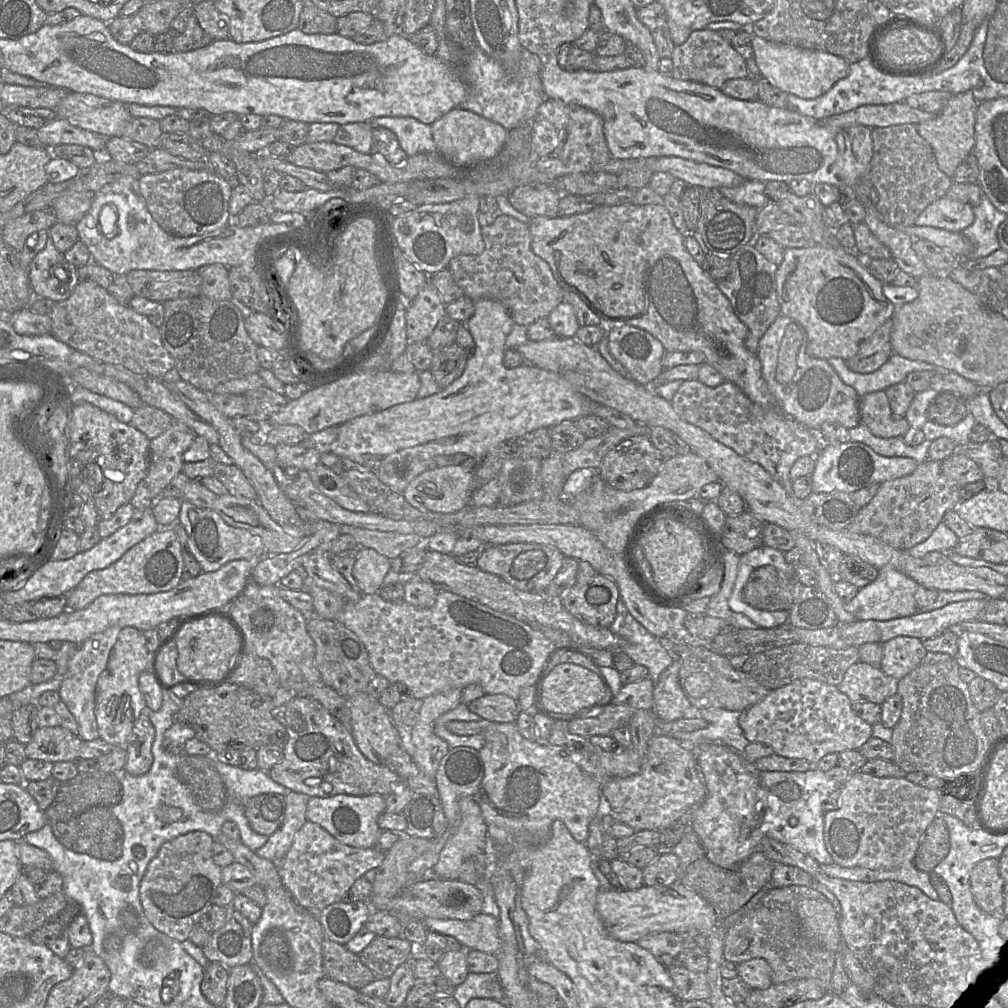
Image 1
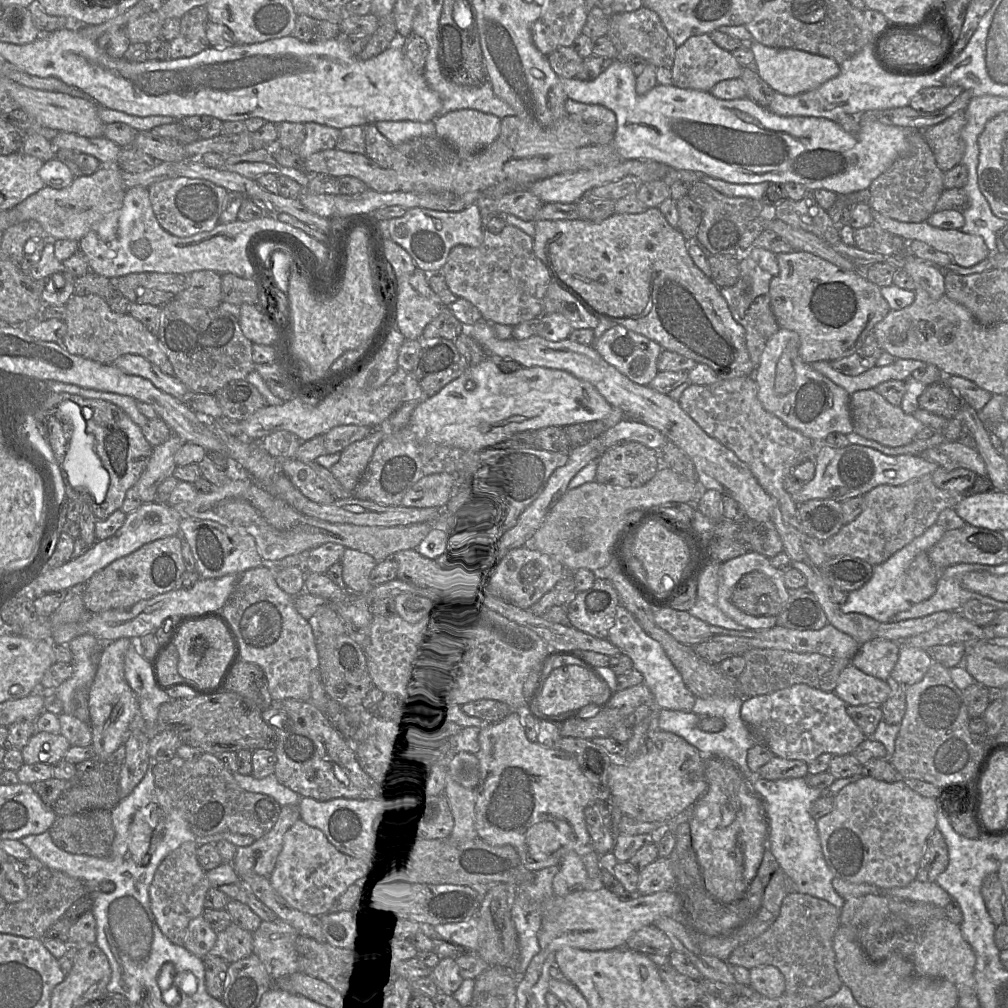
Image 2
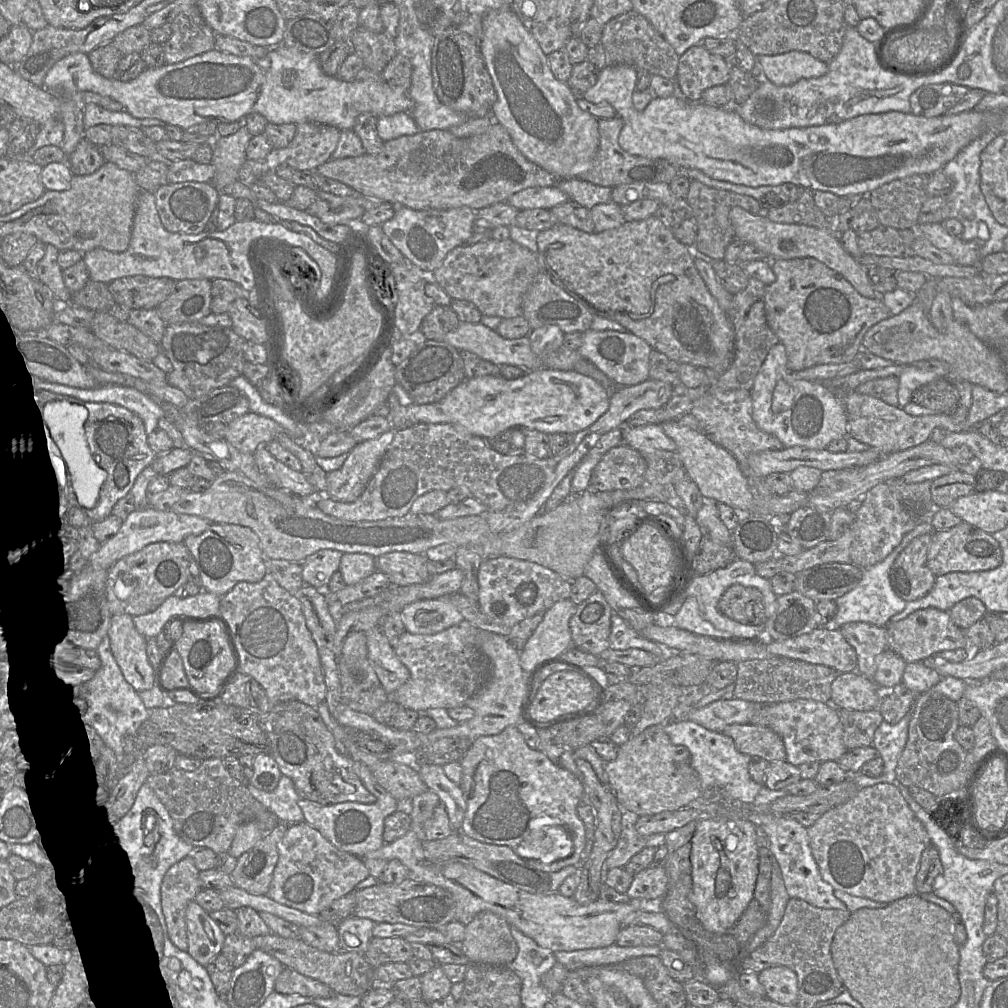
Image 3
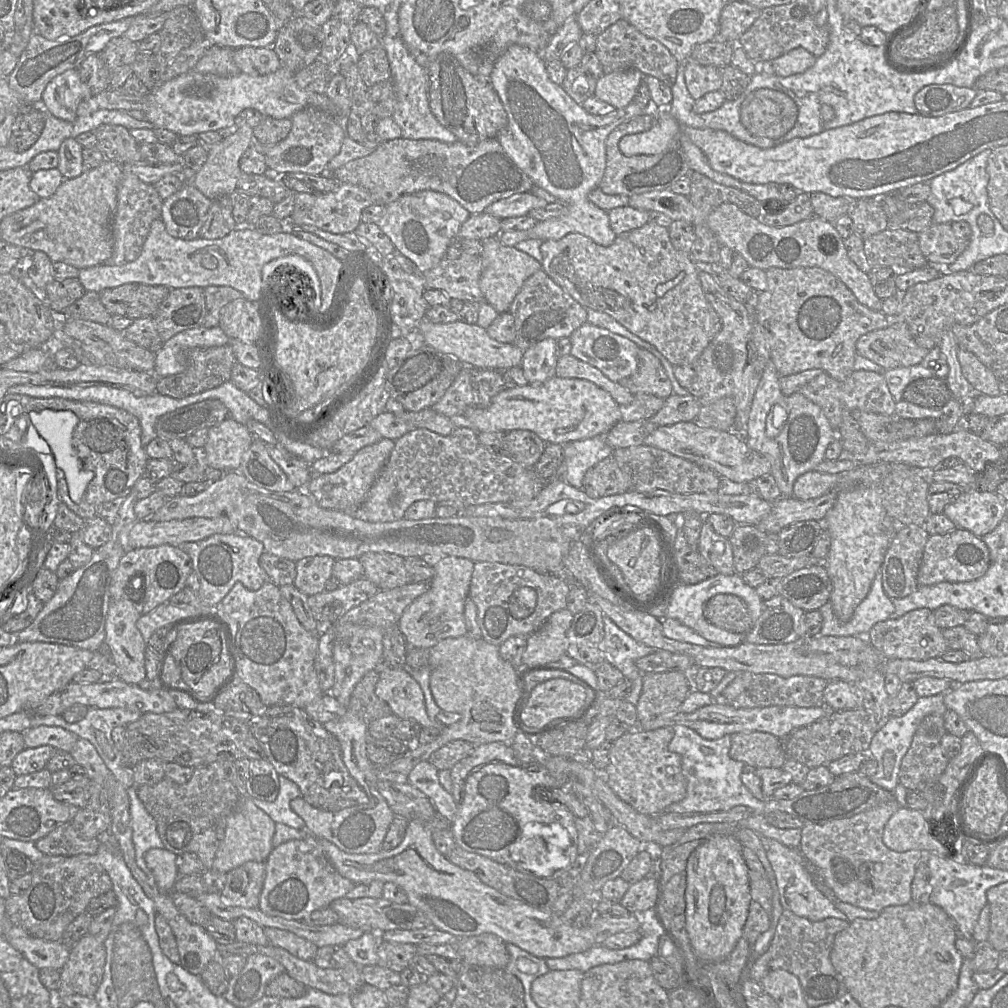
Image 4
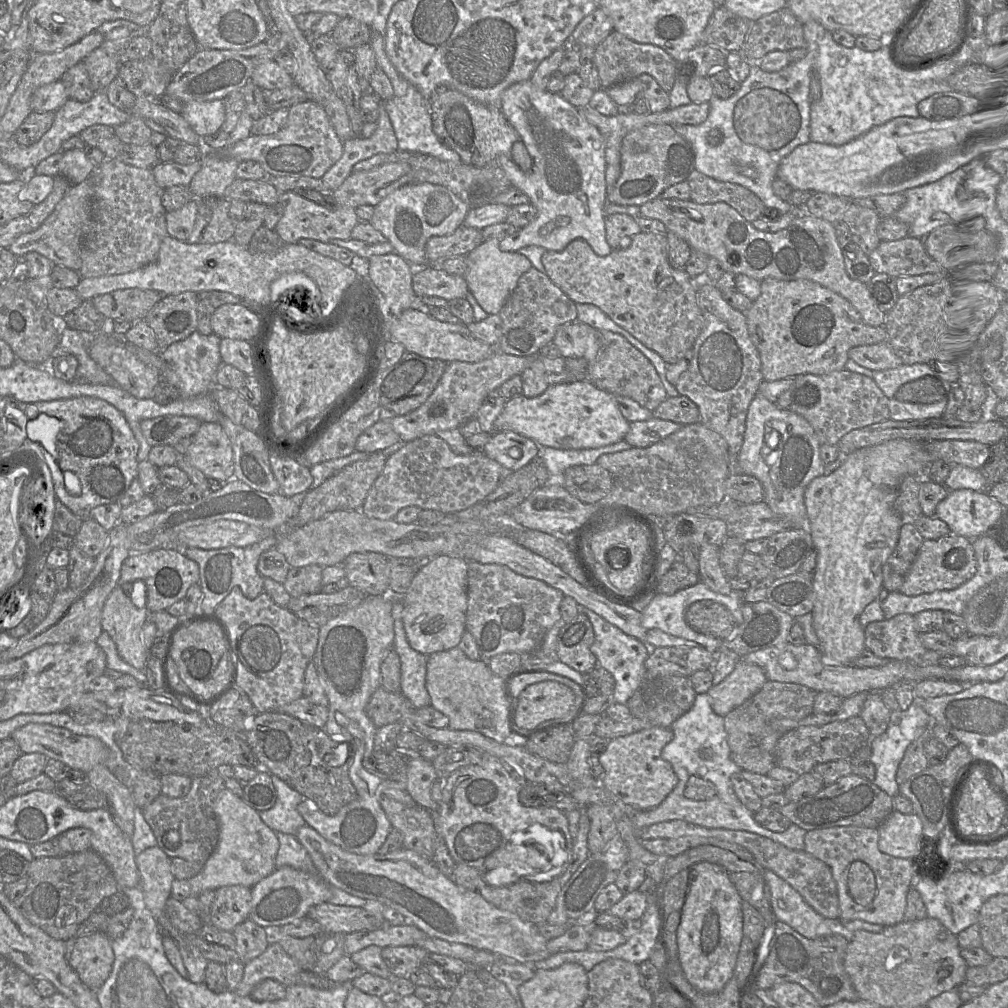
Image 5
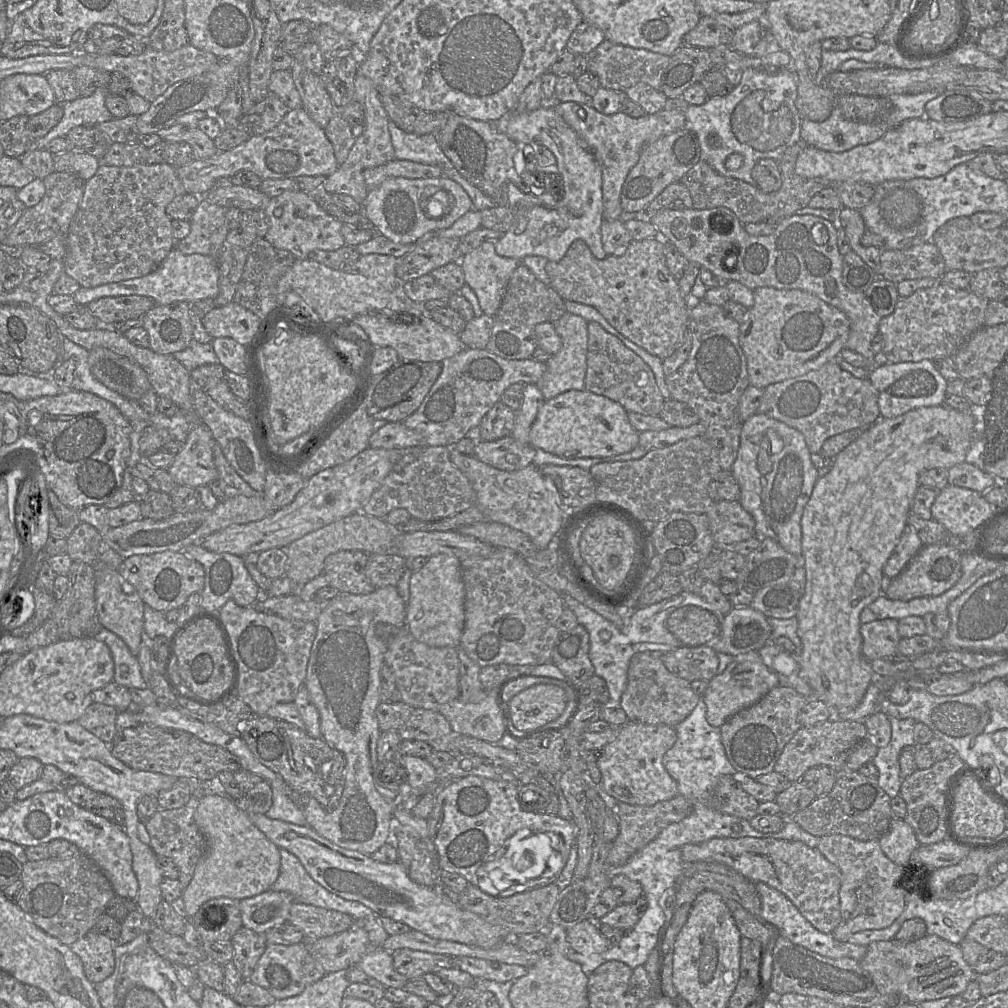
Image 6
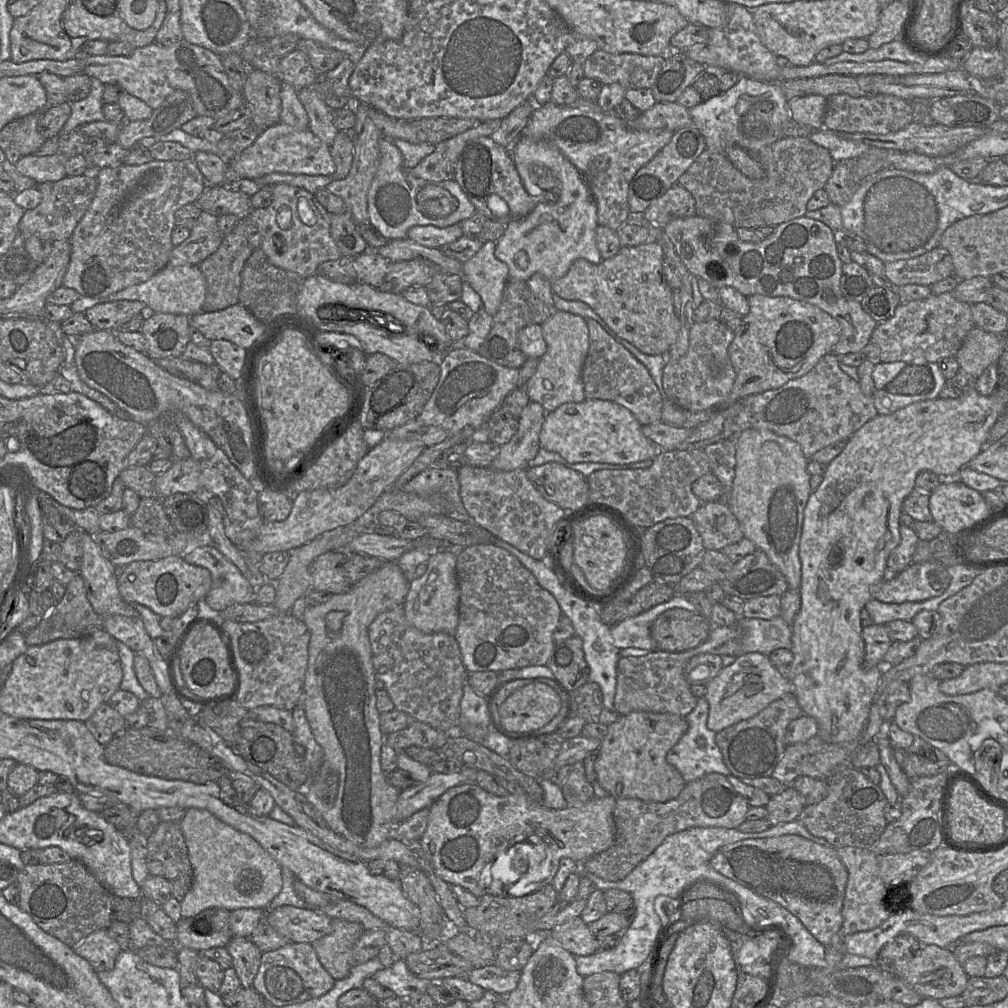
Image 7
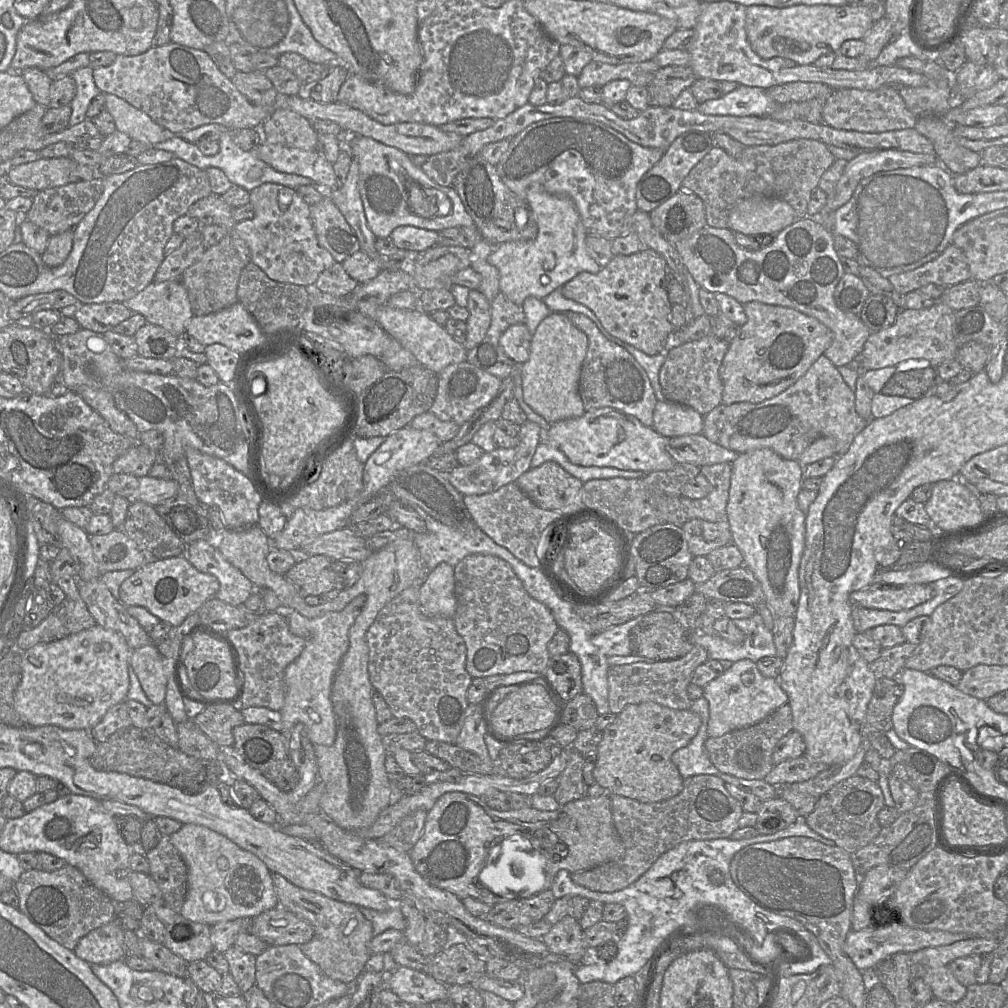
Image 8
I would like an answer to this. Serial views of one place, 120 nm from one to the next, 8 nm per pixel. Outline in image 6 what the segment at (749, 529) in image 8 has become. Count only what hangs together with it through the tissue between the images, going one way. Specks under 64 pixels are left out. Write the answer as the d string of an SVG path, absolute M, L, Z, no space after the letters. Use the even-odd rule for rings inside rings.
M765 414L751 415L742 425L740 446L731 472L740 487L738 502L755 521L755 537L773 538L787 552L801 559L801 518L819 478L803 434ZM767 431L776 433L783 440L784 446L780 452L772 453L772 445L769 445L772 470L763 475L758 470L757 457L763 438L770 439Z

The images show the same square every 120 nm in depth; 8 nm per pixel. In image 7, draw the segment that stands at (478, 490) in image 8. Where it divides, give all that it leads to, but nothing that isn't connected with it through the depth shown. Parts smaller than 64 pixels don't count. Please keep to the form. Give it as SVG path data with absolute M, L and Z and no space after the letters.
M530 401L522 410L518 418L518 428L511 440L502 445L499 454L495 457L490 467L498 471L512 471L517 469L527 469L538 450L541 448L539 434L546 415L545 409L537 402Z

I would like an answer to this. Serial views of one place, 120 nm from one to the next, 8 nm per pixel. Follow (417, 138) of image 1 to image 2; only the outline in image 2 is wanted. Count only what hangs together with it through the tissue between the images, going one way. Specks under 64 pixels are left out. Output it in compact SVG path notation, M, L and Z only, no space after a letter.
M378 121L377 129L396 147L418 137L435 136L434 121Z

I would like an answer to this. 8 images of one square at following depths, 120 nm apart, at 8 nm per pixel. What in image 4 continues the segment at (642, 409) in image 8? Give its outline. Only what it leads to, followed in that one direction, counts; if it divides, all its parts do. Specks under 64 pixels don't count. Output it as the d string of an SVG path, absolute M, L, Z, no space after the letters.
M638 347L637 371L618 383L630 393L651 394L666 399L672 395L672 384L658 358L648 350Z

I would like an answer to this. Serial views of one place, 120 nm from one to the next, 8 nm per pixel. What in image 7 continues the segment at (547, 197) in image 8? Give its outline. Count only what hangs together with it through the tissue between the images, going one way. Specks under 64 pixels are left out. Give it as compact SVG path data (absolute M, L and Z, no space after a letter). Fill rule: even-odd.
M519 136L510 146L510 154L527 193L539 197L554 194L556 201L538 202L526 217L510 221L504 234L496 241L494 255L507 264L509 278L527 282L533 274L540 273L553 281L565 276L577 259L599 264L602 258L596 244L597 206L577 168L558 148L544 140ZM538 166L551 170L557 178L557 185L549 192L538 185L533 174L530 176L532 169ZM520 251L528 256L528 265L524 269L518 268L514 262L515 255Z

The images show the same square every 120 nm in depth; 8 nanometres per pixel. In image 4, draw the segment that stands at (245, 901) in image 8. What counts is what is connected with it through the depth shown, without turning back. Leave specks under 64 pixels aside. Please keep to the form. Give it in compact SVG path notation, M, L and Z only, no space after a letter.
M240 796L240 800L227 819L224 838L216 851L212 864L214 870L228 874L246 862L266 862L273 847L275 822L260 808L256 807L249 796Z

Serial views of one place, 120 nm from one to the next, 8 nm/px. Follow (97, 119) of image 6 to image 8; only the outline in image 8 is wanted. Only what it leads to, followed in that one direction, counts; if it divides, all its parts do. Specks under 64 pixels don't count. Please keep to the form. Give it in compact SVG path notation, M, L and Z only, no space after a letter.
M90 66L77 69L72 75L77 92L70 106L72 114L69 126L74 126L86 119L86 112L91 101L102 91L96 86L93 78L93 68Z

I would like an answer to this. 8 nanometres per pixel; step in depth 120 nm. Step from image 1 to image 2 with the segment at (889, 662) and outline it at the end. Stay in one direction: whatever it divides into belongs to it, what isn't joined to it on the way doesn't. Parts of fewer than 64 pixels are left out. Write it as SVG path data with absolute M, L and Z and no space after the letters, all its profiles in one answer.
M900 644L899 658L890 674L892 684L911 685L920 682L933 660L920 648Z

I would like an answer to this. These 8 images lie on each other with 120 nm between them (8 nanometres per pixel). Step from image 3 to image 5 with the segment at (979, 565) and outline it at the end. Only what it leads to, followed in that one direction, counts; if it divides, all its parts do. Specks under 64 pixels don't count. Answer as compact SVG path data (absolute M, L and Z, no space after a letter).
M949 534L936 540L924 539L899 592L907 596L917 596L937 590L955 589L972 578L976 570L977 560L970 539L956 534Z

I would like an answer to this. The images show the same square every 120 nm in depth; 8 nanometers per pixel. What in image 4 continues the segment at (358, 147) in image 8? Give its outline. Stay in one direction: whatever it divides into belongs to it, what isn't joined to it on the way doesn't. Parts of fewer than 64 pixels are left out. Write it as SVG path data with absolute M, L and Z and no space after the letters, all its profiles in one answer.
M423 190L404 194L385 205L385 213L377 225L390 238L396 250L425 273L445 257L448 247L457 238L461 226L470 215L467 209L450 196Z

